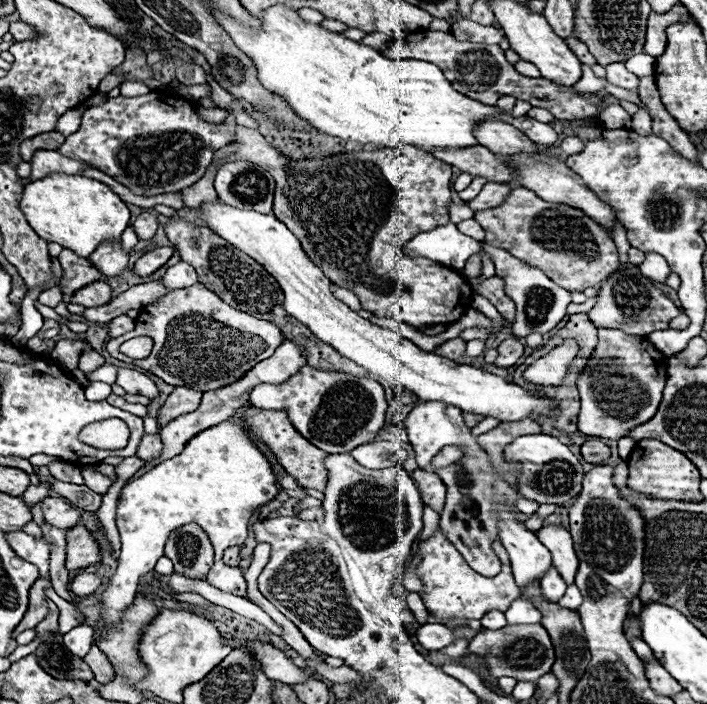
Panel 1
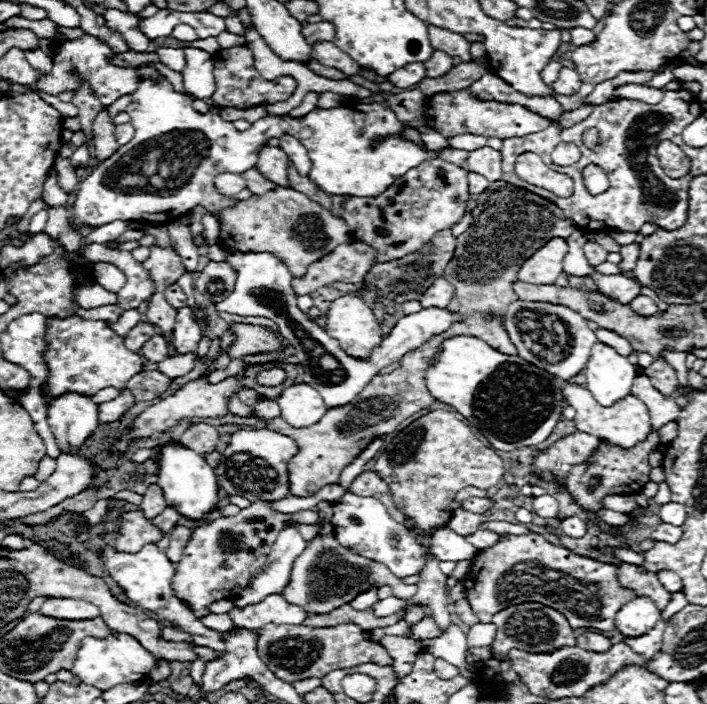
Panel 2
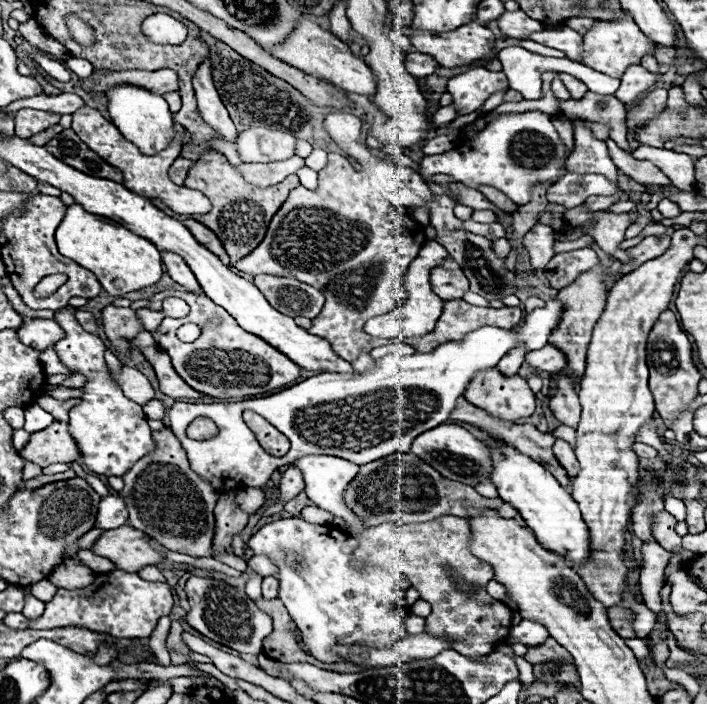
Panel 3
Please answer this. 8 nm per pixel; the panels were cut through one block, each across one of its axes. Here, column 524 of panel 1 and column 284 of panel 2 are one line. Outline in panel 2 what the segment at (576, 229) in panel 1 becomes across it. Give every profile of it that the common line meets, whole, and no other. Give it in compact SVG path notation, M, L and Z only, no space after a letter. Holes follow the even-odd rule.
M276 188L276 192L266 192L264 196L238 200L236 206L220 212L220 246L240 252L270 252L288 264L294 278L304 276L312 262L332 252L348 238L350 228L342 218L332 216L330 210L292 188Z

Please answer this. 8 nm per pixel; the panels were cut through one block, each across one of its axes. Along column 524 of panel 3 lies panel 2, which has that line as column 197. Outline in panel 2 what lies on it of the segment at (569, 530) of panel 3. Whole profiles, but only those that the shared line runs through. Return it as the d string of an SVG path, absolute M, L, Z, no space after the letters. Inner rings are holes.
M166 444L162 446L162 456L160 456L160 470L158 470L158 486L164 492L166 502L176 508L182 516L190 520L204 520L212 510L216 510L218 500L220 500L220 486L216 480L216 474L212 468L206 464L204 456L182 448L178 444Z

